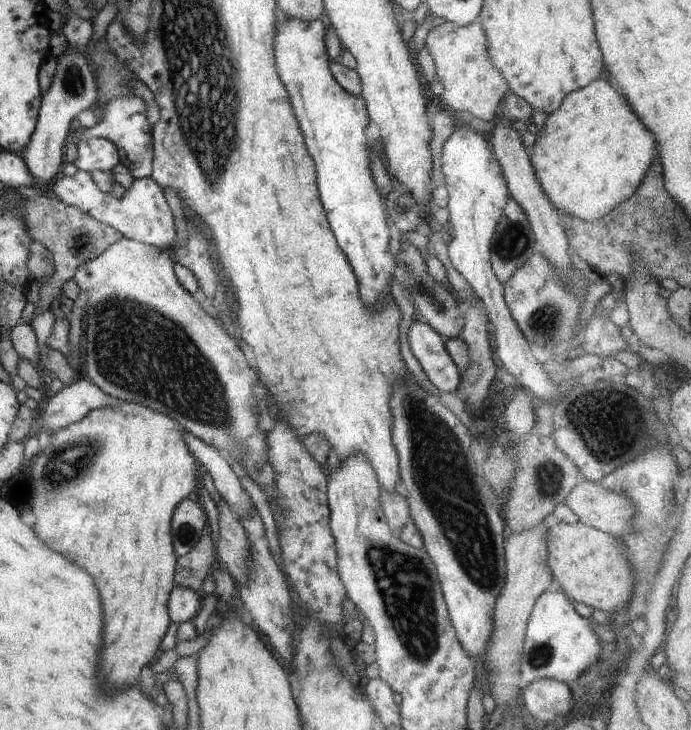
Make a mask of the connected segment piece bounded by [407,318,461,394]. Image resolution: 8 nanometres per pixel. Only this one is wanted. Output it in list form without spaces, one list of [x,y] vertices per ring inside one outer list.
[[[417,318],[409,328],[407,341],[437,392],[456,391],[460,386],[460,370],[448,354],[443,337]]]

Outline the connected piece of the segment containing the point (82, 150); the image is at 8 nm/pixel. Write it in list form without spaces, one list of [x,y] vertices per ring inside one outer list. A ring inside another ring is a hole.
[[[88,138],[78,142],[78,158],[74,165],[87,172],[112,171],[121,163],[117,149],[110,140]]]

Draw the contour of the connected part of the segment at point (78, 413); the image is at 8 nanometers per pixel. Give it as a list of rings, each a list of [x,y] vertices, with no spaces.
[[[78,377],[70,386],[64,386],[51,397],[42,416],[37,418],[38,428],[50,434],[66,426],[81,422],[88,412],[96,408],[114,408],[118,399],[108,396],[87,377]]]

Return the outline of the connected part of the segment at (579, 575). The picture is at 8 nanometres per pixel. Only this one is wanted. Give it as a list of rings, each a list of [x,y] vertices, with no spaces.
[[[557,521],[549,523],[546,532],[548,546],[548,568],[552,572],[555,587],[568,594],[572,602],[602,610],[608,615],[616,614],[628,608],[630,596],[634,590],[632,564],[620,554],[620,544],[616,536],[601,532],[596,528],[581,524],[565,524]]]

